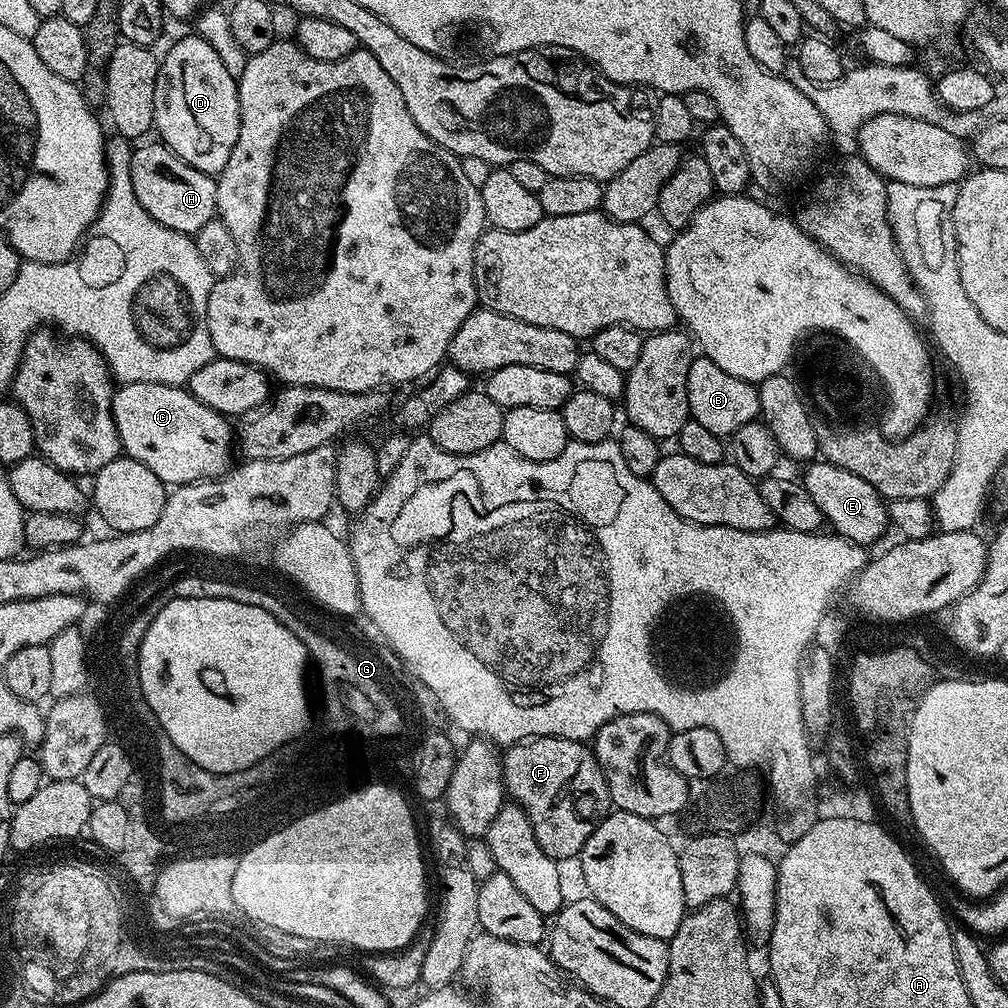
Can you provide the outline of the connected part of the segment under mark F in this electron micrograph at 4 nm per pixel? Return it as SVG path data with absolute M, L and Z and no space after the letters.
M538 736L511 745L505 752L502 763L507 795L526 810L538 846L558 862L579 857L586 838L613 807L595 751L582 740Z

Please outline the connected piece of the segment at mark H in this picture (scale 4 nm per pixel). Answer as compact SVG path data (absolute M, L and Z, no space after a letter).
M162 142L155 143L133 147L130 182L134 182L134 194L154 222L162 222L162 226L170 230L195 234L206 222L217 219L216 180L209 173L194 170L194 166L182 162L182 158Z

